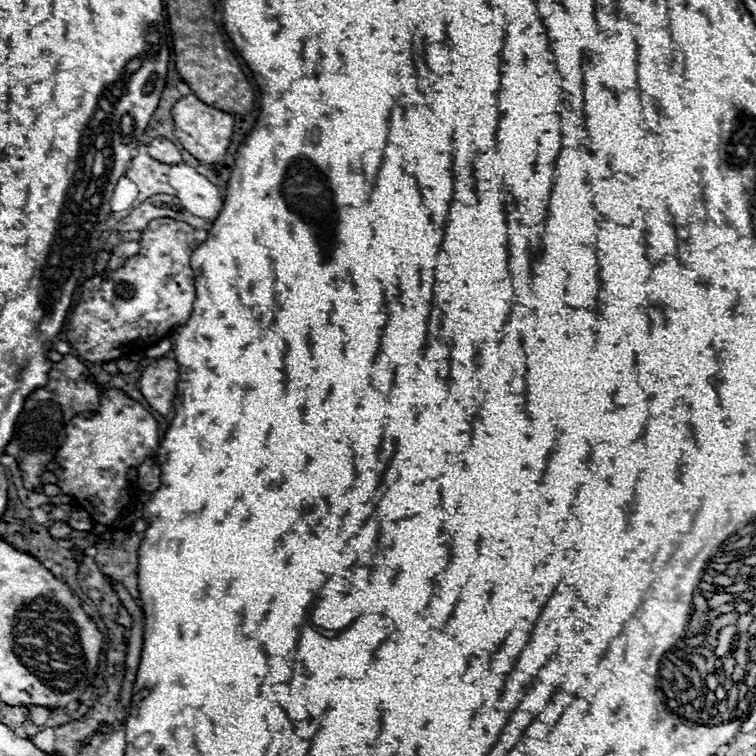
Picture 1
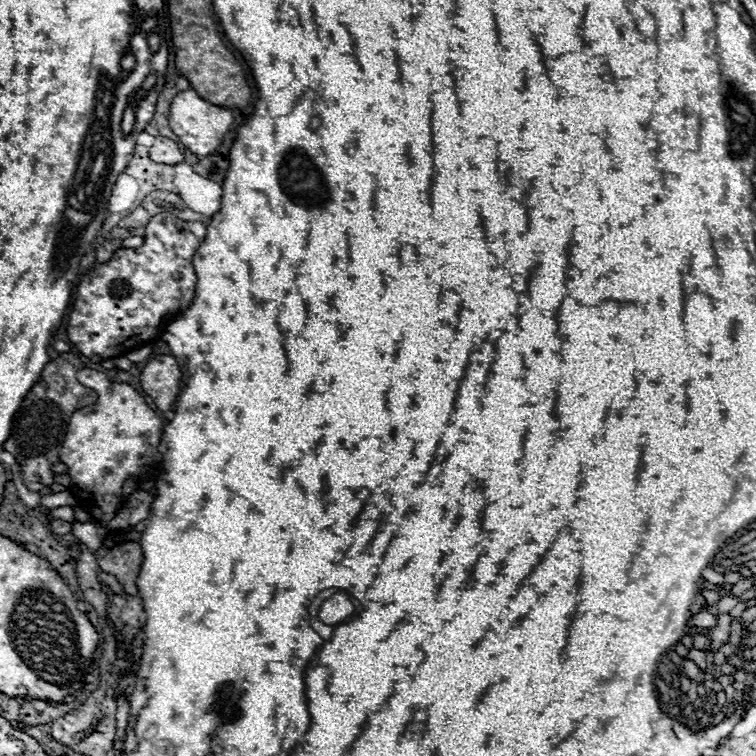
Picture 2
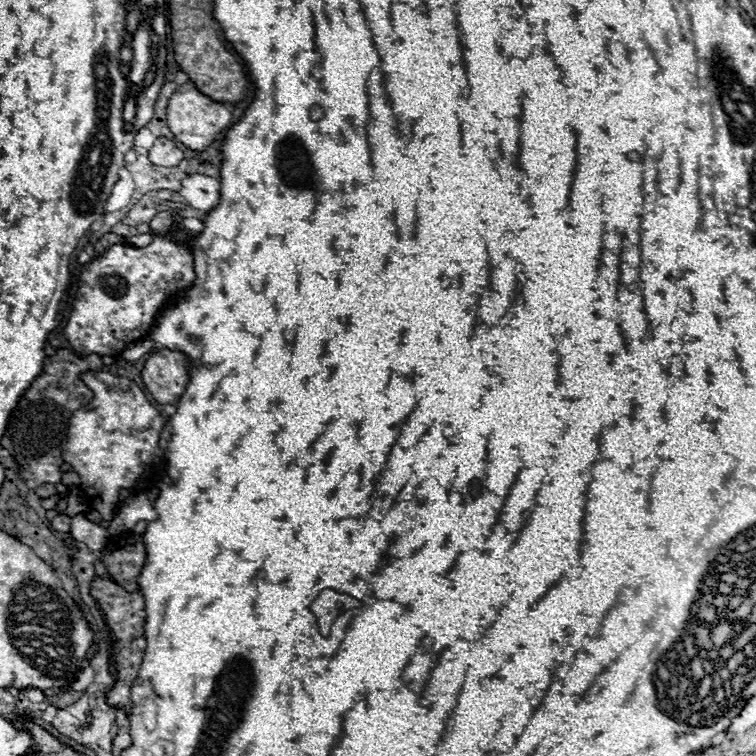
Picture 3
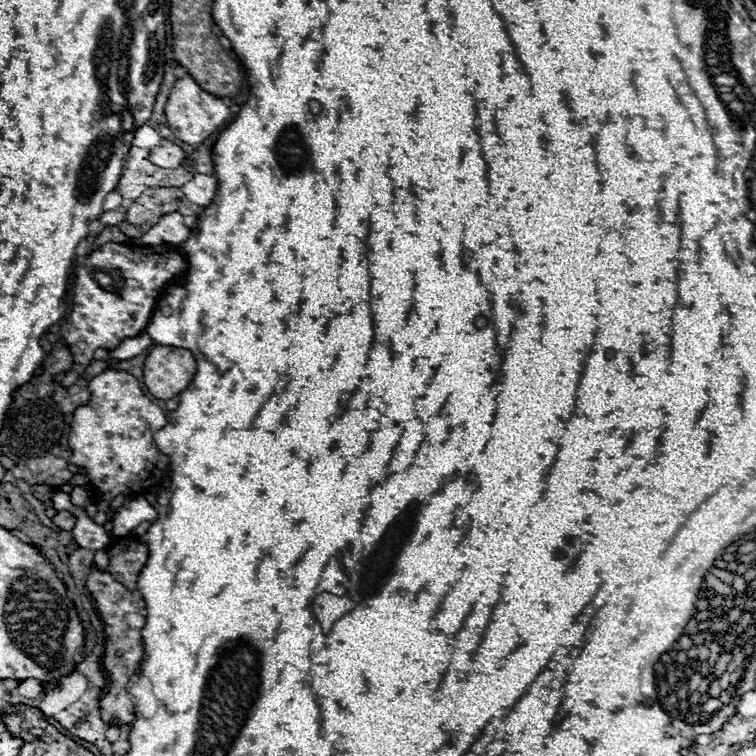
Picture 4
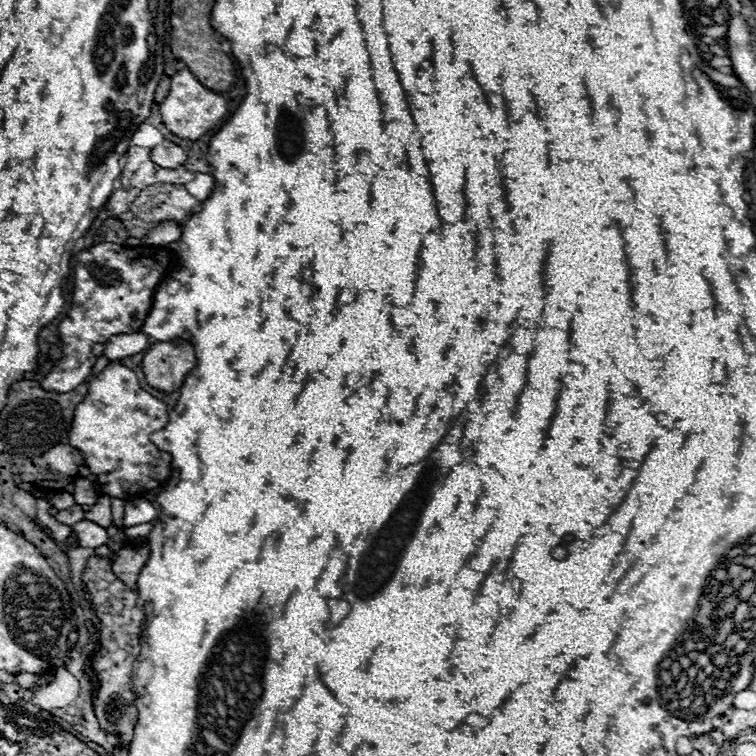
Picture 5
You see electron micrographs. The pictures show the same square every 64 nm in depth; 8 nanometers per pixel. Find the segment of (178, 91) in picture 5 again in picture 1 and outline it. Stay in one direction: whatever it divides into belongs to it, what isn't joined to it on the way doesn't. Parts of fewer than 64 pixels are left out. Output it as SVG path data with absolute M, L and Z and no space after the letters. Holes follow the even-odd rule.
M196 94L182 96L174 106L172 106L172 122L174 122L174 136L178 142L200 162L222 162L226 156L226 148L230 144L232 128L234 128L234 118L228 112L220 112L202 100L196 98Z

